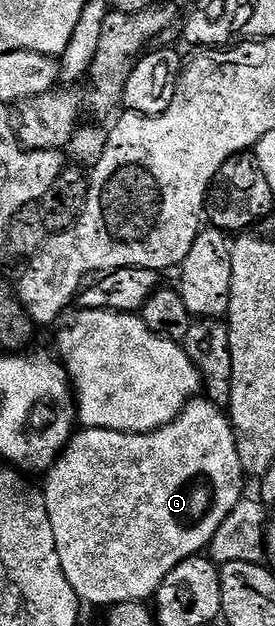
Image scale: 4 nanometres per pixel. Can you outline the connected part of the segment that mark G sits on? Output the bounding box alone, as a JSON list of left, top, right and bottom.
[42,396,246,608]

